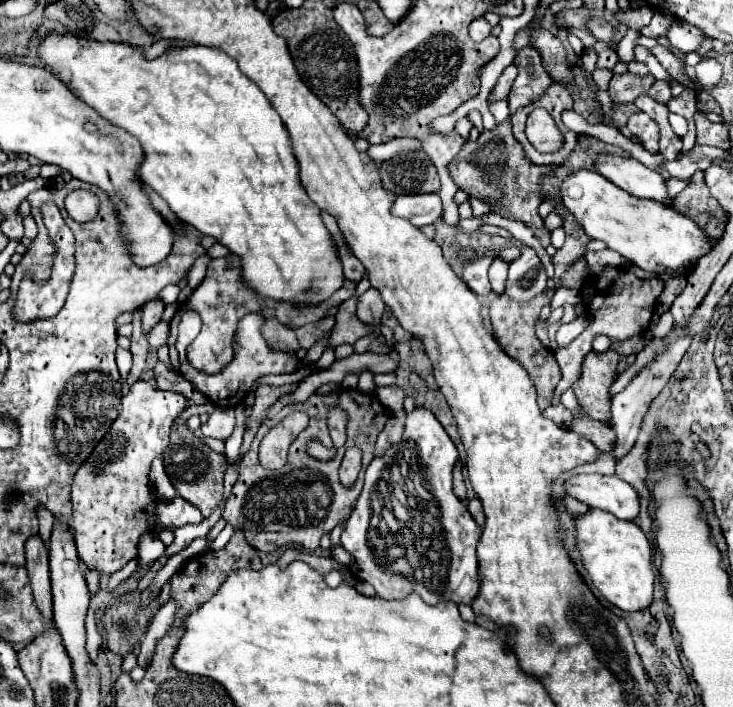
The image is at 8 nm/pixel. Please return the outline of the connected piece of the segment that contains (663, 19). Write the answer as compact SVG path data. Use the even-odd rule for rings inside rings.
M656 13L652 23L642 29L642 35L646 35L646 37L666 37L672 21L674 21L674 15L670 15L670 13Z

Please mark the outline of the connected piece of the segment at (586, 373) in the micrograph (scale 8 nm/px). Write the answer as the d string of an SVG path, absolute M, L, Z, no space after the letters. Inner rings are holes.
M610 349L604 355L598 353L590 353L584 359L584 369L582 369L582 377L580 381L576 381L576 385L572 385L580 407L596 421L608 423L610 419L610 387L616 381L616 373L618 373L618 363L620 363L620 355Z

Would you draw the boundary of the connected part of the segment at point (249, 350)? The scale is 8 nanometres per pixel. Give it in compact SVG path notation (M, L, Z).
M250 313L248 317L244 317L238 323L236 329L236 337L234 337L234 358L230 362L230 367L224 367L220 373L208 375L204 371L196 371L190 367L190 363L184 359L184 321L180 323L180 337L176 343L176 349L180 353L180 373L192 381L192 385L196 385L196 389L200 389L200 393L204 393L216 407L236 407L244 395L248 393L248 389L252 387L252 383L268 373L294 373L298 367L296 355L292 353L280 353L280 351L272 351L268 349L266 341L262 339L260 327L264 323L264 317Z

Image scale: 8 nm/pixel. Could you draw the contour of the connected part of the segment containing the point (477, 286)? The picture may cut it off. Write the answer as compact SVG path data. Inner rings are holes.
M492 249L492 251L488 251L488 253L480 255L478 259L468 261L468 263L464 265L464 269L462 269L464 281L466 281L468 287L470 287L474 293L478 293L478 295L488 295L488 293L492 291L490 281L488 281L488 267L492 265L496 253L498 253L498 251Z

